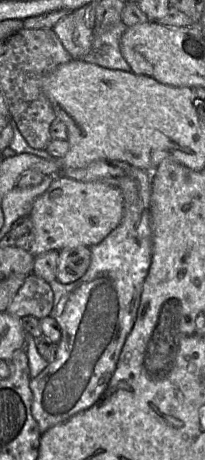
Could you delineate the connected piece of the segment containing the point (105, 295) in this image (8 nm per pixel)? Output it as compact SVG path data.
M131 168L127 175L118 178L118 187L123 193L121 222L100 243L89 247L91 262L80 279L68 284L57 279L50 282L54 295L50 316L60 326L61 339L54 360L30 380L32 415L42 434L93 406L105 392L117 368L151 264L151 174Z

